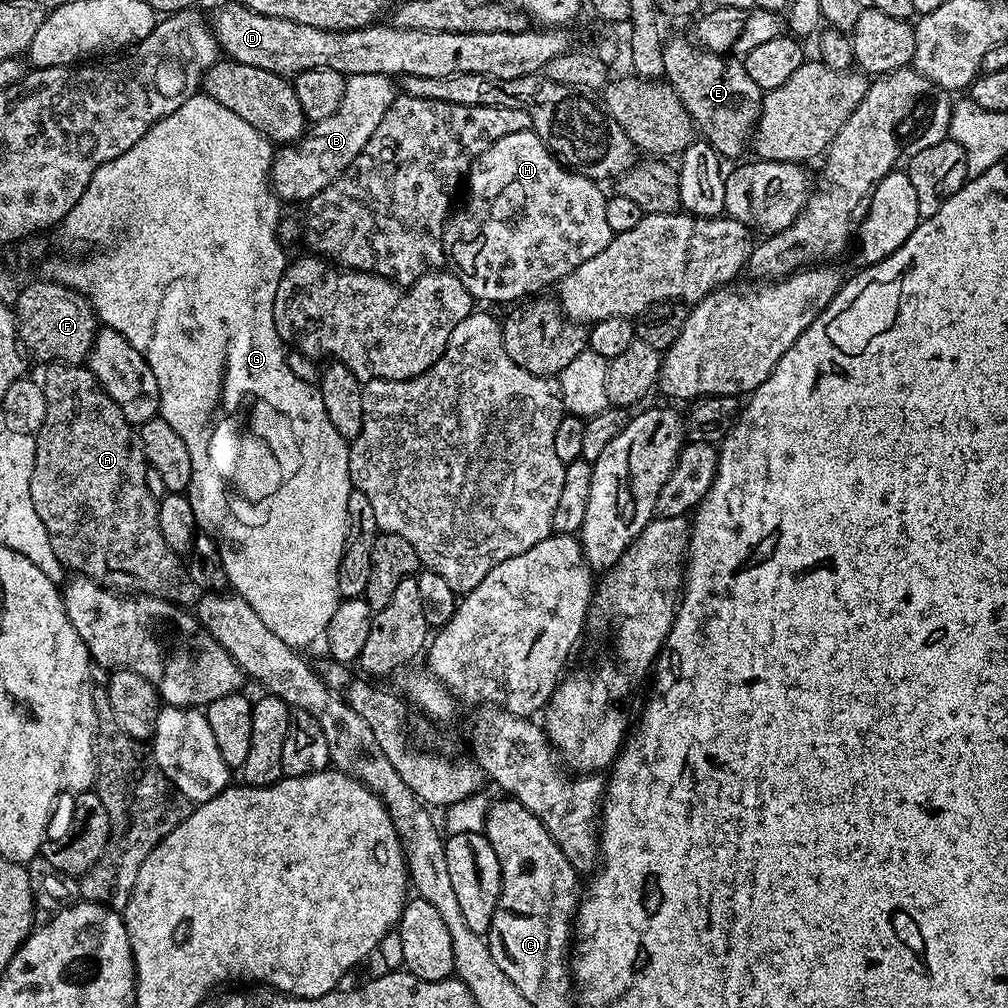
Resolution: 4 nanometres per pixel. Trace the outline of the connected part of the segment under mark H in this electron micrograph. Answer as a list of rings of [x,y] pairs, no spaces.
[[[529,130],[527,132],[519,132],[518,134],[506,134],[506,138],[498,138],[498,142],[494,142],[482,155],[478,157],[475,164],[472,165],[467,177],[466,177],[466,188],[468,184],[468,209],[465,210],[464,216],[453,215],[449,219],[448,223],[444,226],[444,250],[447,259],[452,260],[451,267],[454,269],[456,276],[462,282],[462,286],[466,286],[466,290],[471,294],[477,301],[480,300],[493,300],[496,304],[508,304],[511,300],[520,300],[523,296],[528,296],[531,292],[540,292],[547,284],[555,285],[557,282],[563,280],[566,274],[570,274],[578,266],[582,266],[582,262],[590,262],[590,258],[594,258],[594,254],[602,254],[602,250],[606,250],[606,246],[612,240],[614,233],[610,230],[610,226],[606,222],[606,192],[603,192],[601,185],[597,181],[589,180],[587,176],[581,176],[579,172],[573,172],[571,168],[565,166],[553,153],[549,152],[548,148],[540,137],[536,135],[535,131]]]

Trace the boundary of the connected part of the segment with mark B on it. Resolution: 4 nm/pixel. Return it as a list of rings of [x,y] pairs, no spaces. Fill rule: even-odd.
[[[354,74],[345,79],[344,97],[338,110],[330,118],[315,121],[299,140],[281,147],[273,155],[270,183],[281,201],[312,200],[352,165],[397,98],[397,85],[395,88],[392,84],[395,84],[393,77],[382,74]]]

